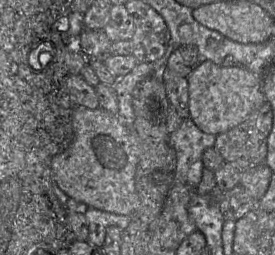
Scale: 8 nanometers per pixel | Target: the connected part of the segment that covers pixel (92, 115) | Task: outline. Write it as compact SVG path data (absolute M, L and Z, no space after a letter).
M84 106L75 108L73 126L73 143L52 159L56 184L70 198L89 207L119 215L132 215L140 203L135 176L141 155L141 141L134 128L127 125L117 113Z

